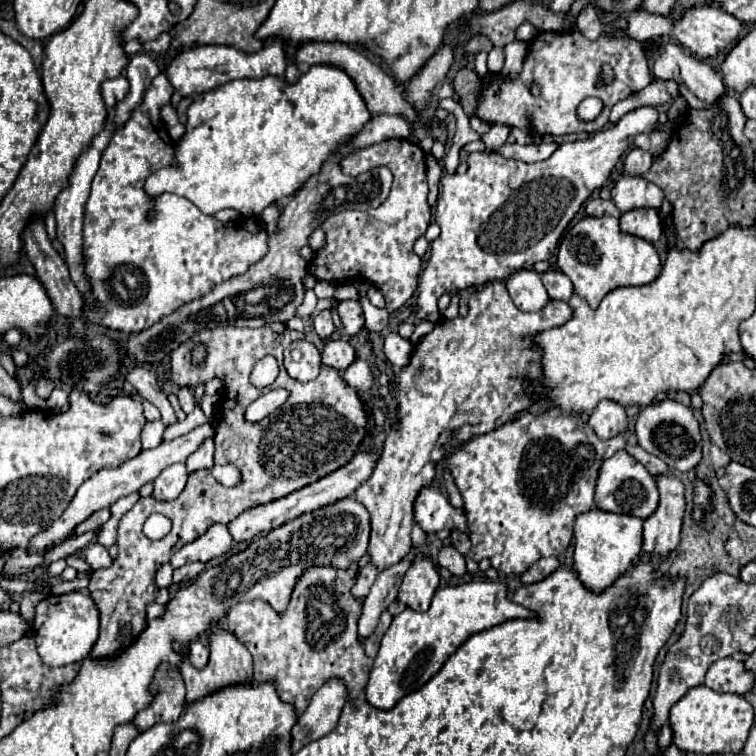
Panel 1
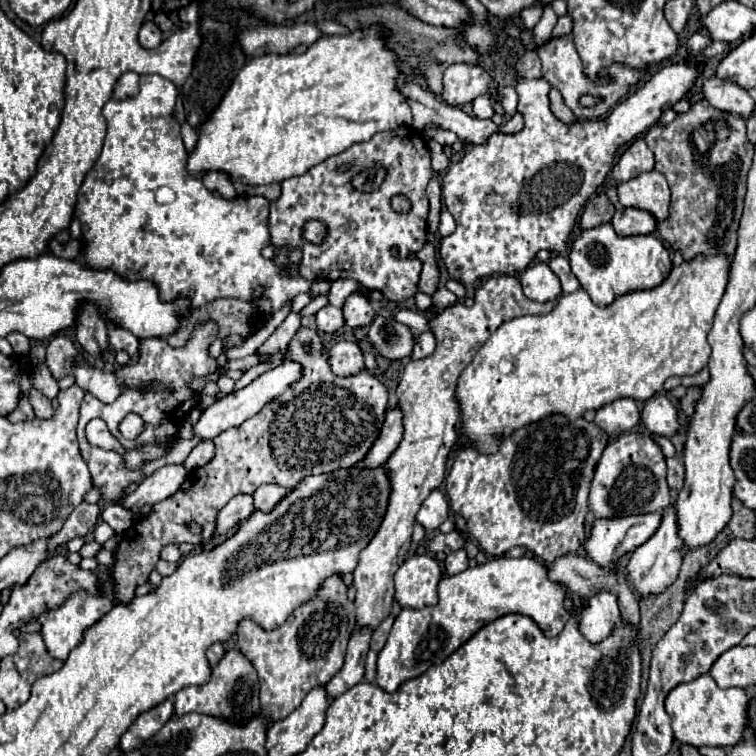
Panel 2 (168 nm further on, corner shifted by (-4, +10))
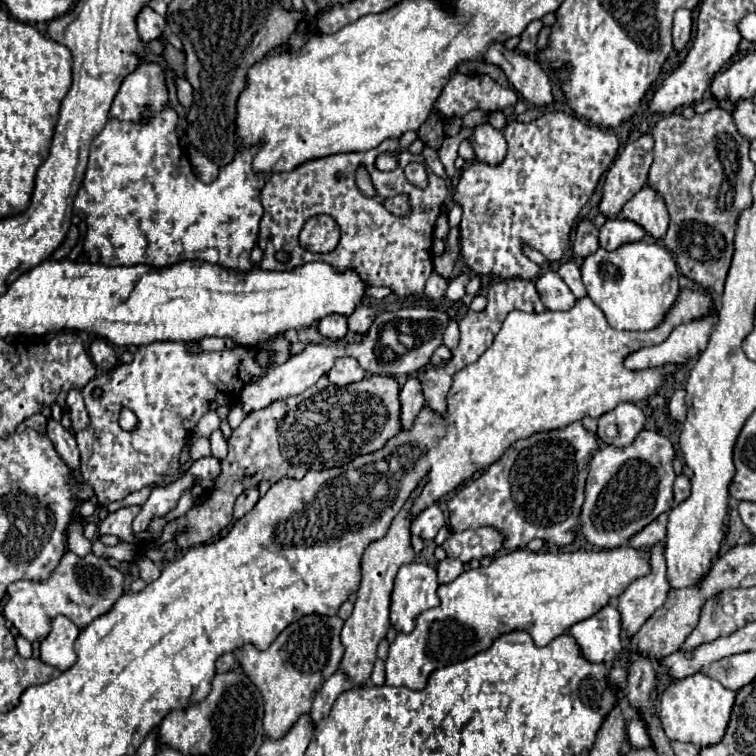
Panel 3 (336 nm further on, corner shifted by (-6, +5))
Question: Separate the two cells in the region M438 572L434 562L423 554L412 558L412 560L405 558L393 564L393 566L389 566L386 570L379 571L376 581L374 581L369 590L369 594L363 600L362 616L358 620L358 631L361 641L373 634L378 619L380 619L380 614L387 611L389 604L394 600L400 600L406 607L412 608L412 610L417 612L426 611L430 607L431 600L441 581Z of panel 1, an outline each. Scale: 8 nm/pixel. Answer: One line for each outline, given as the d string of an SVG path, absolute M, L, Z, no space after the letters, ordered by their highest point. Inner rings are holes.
M420 554L410 563L402 578L397 599L412 610L424 612L430 607L441 577L434 562L426 555Z
M405 558L393 564L393 566L389 566L386 570L379 571L369 594L363 600L362 616L358 620L361 641L373 634L378 619L380 619L380 614L387 611L391 602L397 600L402 578L410 566L410 560Z

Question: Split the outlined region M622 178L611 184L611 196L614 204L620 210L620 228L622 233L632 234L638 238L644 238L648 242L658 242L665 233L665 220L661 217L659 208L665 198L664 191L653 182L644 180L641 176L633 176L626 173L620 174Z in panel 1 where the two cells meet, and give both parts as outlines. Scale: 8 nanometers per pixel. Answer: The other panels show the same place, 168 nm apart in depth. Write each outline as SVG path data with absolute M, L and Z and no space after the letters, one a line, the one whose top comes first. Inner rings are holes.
M626 173L620 174L622 178L611 184L611 196L620 213L626 213L636 208L659 209L663 199L664 191L653 182L644 180L641 176L633 176Z
M636 208L621 213L620 228L622 233L632 234L644 238L648 242L658 242L665 233L665 220L661 217L659 209Z

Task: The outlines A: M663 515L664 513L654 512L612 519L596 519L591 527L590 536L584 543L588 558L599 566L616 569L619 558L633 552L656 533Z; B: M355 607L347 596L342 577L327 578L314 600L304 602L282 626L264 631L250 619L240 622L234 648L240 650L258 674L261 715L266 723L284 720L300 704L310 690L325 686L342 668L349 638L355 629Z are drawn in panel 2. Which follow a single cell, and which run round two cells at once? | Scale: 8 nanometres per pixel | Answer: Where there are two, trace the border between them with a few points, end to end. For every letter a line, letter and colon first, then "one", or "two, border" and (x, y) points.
A: one
B: one

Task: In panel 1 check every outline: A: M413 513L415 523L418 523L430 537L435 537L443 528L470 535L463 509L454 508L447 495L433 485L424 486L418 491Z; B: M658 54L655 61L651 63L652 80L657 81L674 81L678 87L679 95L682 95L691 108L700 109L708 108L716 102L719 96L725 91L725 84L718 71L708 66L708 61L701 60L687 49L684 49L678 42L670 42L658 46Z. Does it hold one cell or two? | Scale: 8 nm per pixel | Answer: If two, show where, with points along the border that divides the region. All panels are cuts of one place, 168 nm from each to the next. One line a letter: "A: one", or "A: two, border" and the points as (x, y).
A: one
B: one

